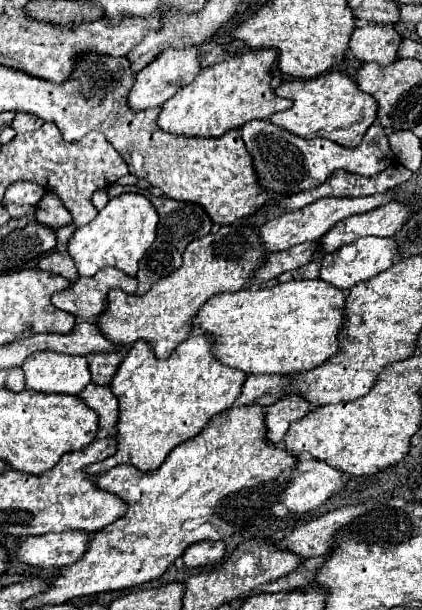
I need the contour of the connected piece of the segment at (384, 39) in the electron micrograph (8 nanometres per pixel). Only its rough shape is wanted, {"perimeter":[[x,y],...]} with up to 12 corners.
{"perimeter":[[369,23],[351,35],[359,61],[391,65],[403,37],[393,25]]}

